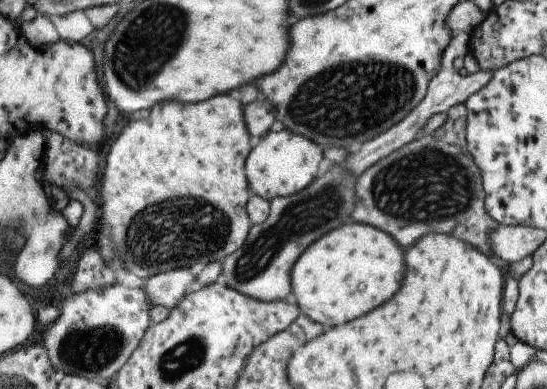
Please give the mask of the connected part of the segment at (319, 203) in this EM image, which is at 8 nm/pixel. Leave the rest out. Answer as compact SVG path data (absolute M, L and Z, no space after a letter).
M341 163L325 164L314 182L303 191L271 200L270 216L251 228L244 246L225 258L221 282L258 300L288 300L293 296L294 264L304 250L324 234L353 221L359 178Z

